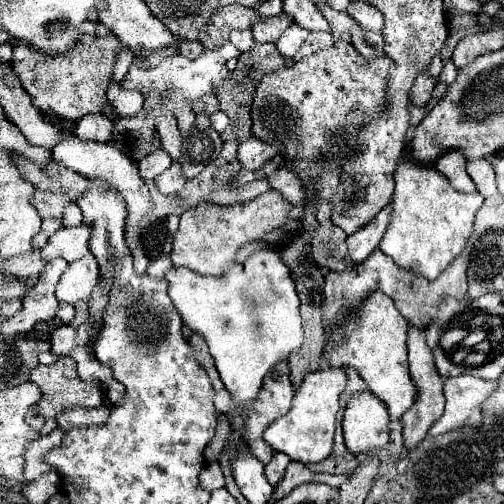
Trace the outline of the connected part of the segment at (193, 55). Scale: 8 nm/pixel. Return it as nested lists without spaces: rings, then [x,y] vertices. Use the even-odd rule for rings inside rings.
[[[184,40],[184,42],[180,44],[180,54],[184,54],[184,58],[190,58],[190,60],[200,58],[200,54],[202,54],[204,50],[208,49],[204,48],[200,42],[188,42],[188,40]]]

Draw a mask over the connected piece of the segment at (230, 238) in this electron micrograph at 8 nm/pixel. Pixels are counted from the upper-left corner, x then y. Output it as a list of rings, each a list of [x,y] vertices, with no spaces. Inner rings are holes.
[[[268,190],[260,196],[256,196],[250,202],[234,204],[234,206],[218,206],[210,202],[200,202],[194,208],[186,210],[180,218],[180,228],[172,242],[172,264],[174,266],[186,266],[202,276],[218,276],[224,274],[234,262],[236,252],[252,240],[262,238],[264,234],[280,228],[290,220],[290,210],[294,206],[278,192]]]

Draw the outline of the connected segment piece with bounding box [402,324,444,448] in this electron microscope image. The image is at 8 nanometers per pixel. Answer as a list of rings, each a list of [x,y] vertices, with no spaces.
[[[410,324],[408,328],[408,362],[410,362],[410,378],[416,386],[416,400],[414,404],[410,406],[410,410],[402,416],[402,422],[404,422],[404,446],[406,448],[416,448],[428,428],[442,416],[444,412],[444,394],[442,394],[442,376],[438,376],[438,370],[436,370],[436,364],[434,364],[434,354],[430,350],[430,346],[426,344],[426,330],[424,328],[416,328]]]

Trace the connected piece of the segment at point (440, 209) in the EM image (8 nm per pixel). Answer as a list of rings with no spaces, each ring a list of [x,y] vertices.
[[[400,162],[394,172],[396,188],[392,194],[392,220],[380,242],[380,250],[398,266],[412,270],[428,280],[438,274],[466,248],[472,236],[474,214],[484,198],[478,192],[464,194],[454,190],[448,180],[432,166],[416,162]]]

